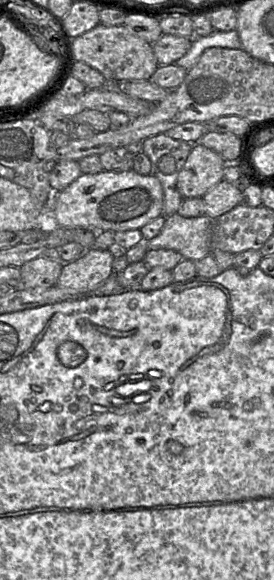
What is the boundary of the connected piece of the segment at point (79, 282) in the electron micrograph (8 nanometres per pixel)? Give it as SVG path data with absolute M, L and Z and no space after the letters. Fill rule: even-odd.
M87 249L78 259L63 263L57 286L74 290L78 296L91 295L113 274L116 253L111 249Z

